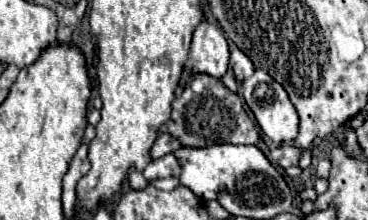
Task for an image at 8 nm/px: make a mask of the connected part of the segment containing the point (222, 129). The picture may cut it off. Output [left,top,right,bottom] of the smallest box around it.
[161,74,259,148]

